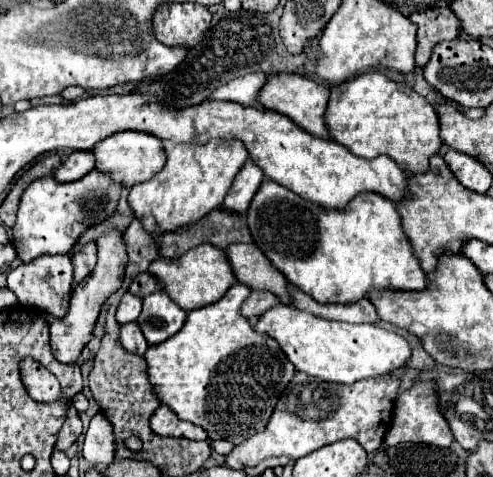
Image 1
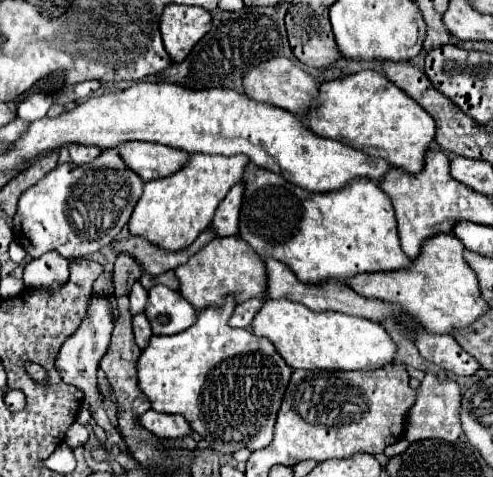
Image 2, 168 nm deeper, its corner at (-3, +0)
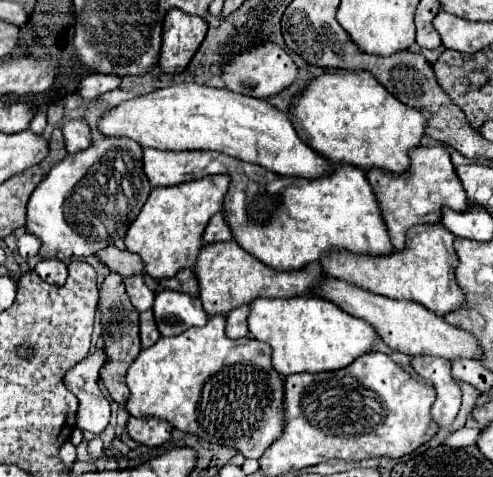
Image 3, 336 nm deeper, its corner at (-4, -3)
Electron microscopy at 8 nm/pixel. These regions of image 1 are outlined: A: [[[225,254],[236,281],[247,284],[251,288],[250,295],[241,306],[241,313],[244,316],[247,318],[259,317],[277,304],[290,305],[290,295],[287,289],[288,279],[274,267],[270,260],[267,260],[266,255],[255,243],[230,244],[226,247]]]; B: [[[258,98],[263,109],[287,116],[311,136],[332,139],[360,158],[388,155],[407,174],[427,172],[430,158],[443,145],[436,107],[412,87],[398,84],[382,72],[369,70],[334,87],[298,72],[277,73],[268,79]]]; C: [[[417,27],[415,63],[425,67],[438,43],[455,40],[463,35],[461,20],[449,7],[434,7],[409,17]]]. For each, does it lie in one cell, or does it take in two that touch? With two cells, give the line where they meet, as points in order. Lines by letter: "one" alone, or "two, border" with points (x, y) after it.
A: two, border (251, 290), (268, 289), (279, 298), (281, 303)
B: two, border (331, 87), (324, 115), (325, 124), (331, 138)
C: one

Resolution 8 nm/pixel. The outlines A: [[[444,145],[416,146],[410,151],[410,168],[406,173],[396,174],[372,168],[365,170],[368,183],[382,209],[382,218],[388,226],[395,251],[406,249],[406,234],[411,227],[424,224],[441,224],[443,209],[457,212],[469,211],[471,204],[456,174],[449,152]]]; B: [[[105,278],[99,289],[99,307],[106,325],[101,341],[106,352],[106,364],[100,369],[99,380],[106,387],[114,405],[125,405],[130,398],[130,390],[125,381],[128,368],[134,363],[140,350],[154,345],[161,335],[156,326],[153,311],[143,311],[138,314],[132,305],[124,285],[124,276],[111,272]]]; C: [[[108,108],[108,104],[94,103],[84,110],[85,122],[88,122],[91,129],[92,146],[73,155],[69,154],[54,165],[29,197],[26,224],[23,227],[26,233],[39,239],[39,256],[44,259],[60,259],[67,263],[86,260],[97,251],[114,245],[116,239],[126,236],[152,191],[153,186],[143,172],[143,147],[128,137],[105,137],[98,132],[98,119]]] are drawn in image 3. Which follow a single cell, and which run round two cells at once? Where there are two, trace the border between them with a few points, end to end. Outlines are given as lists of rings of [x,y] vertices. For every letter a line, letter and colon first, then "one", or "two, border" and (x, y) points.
A: one
B: two, border (139, 314), (138, 333), (140, 345), (143, 348)
C: one

